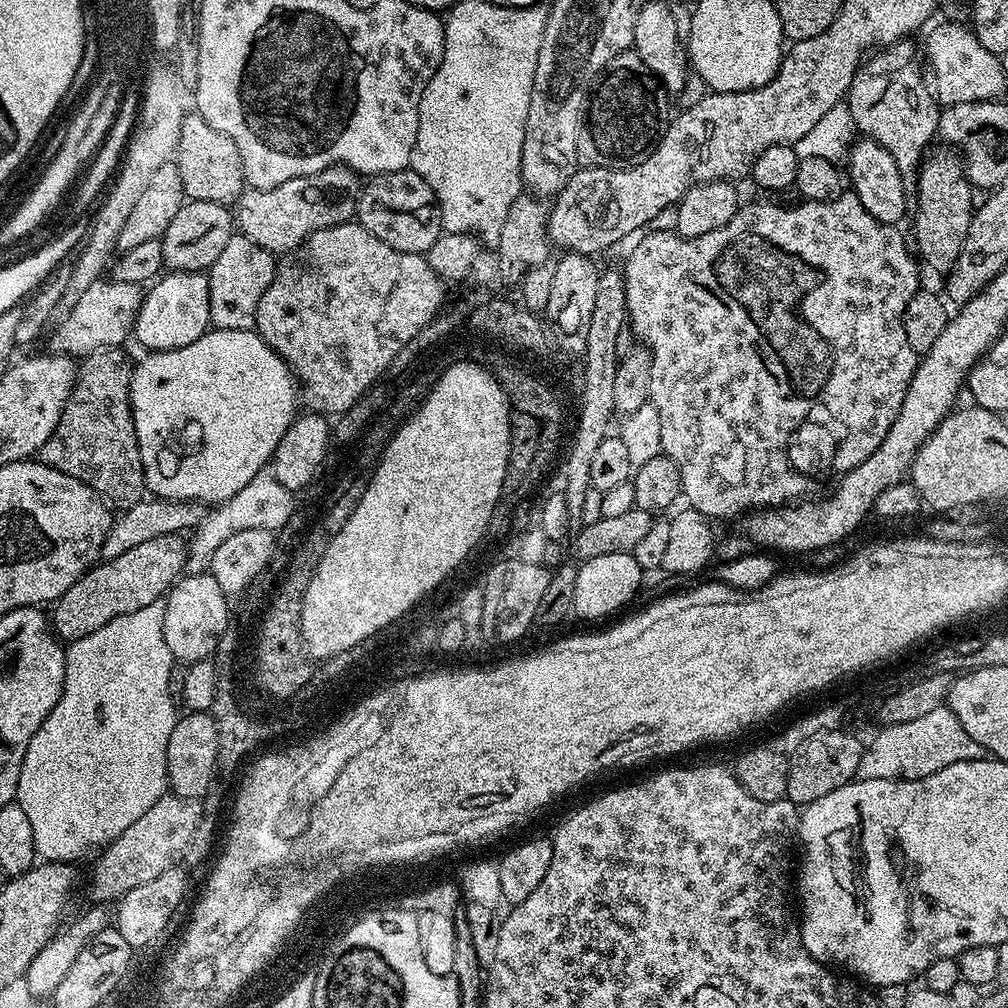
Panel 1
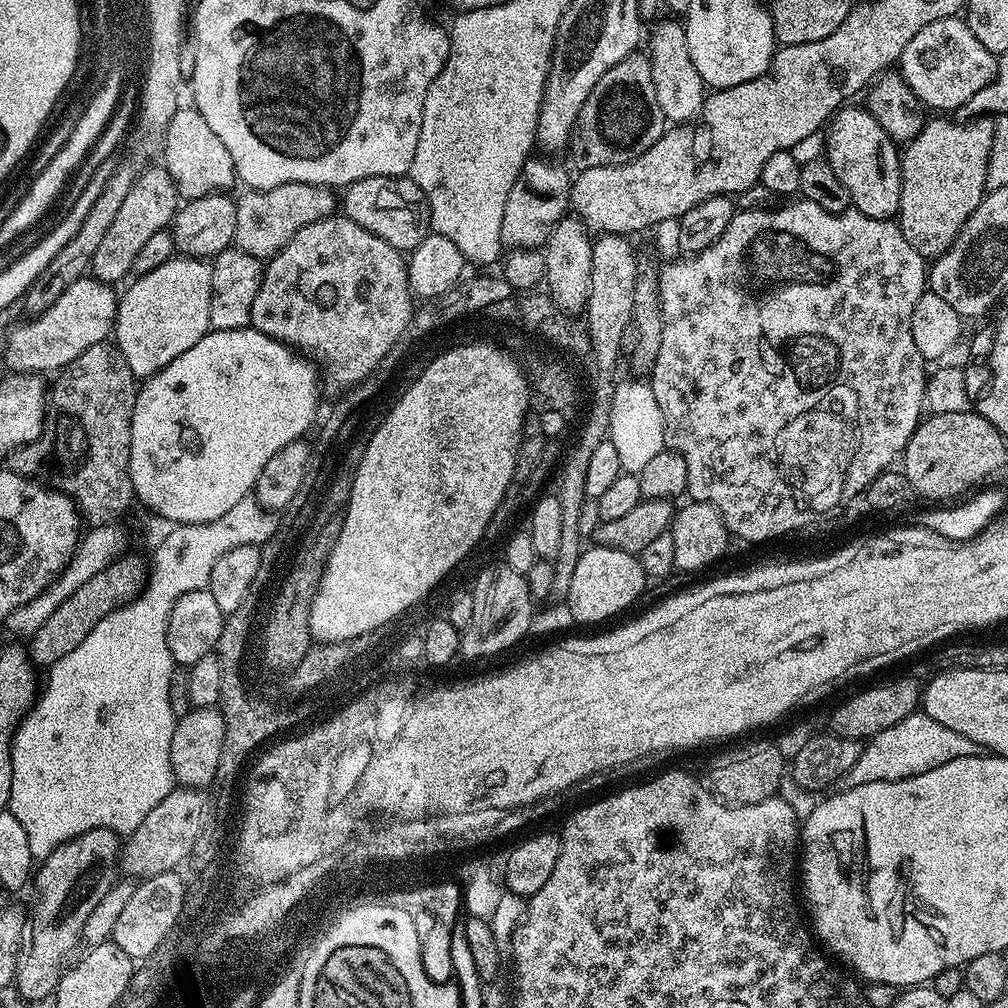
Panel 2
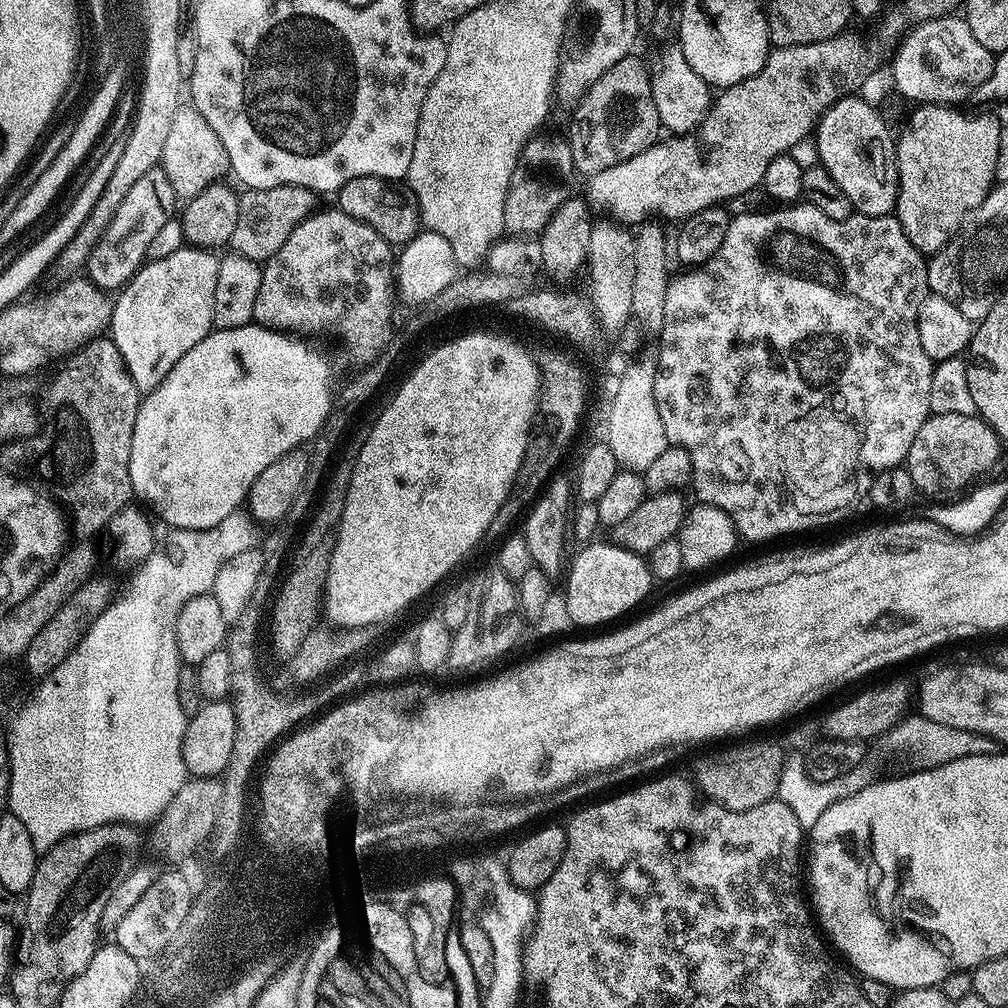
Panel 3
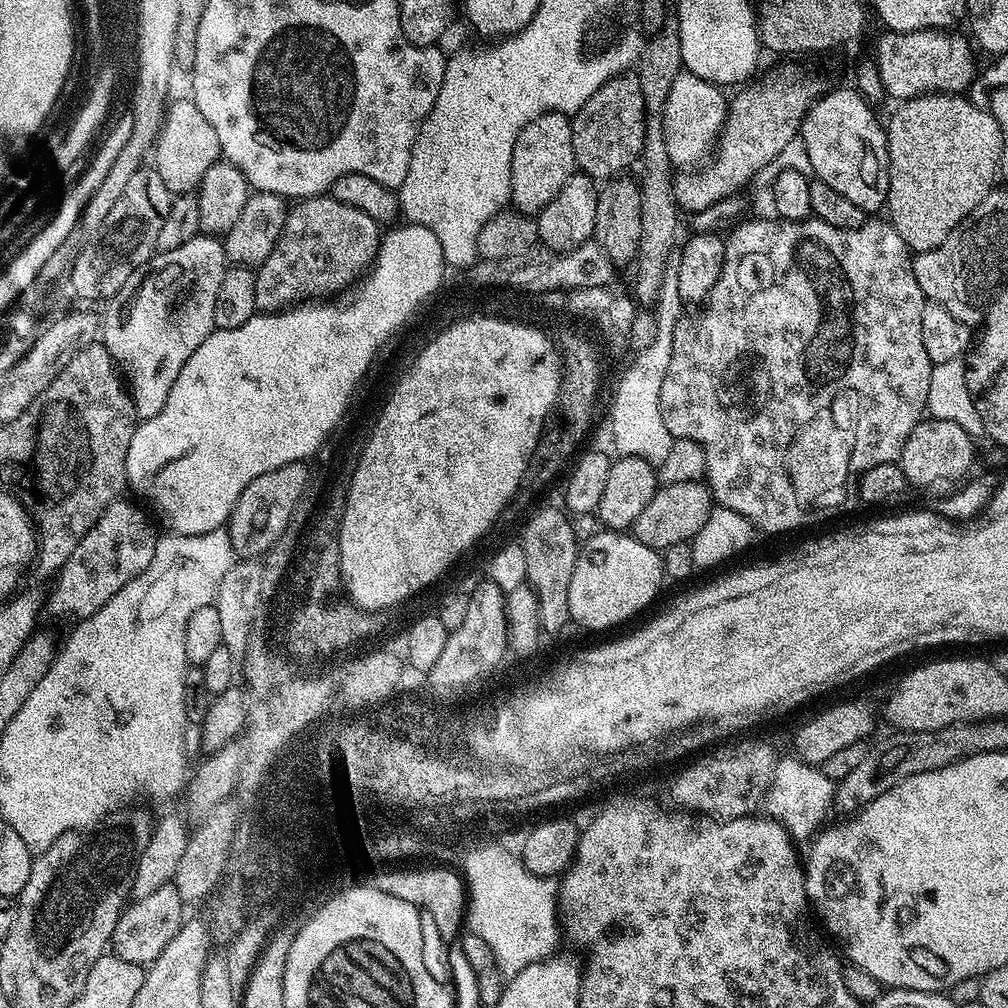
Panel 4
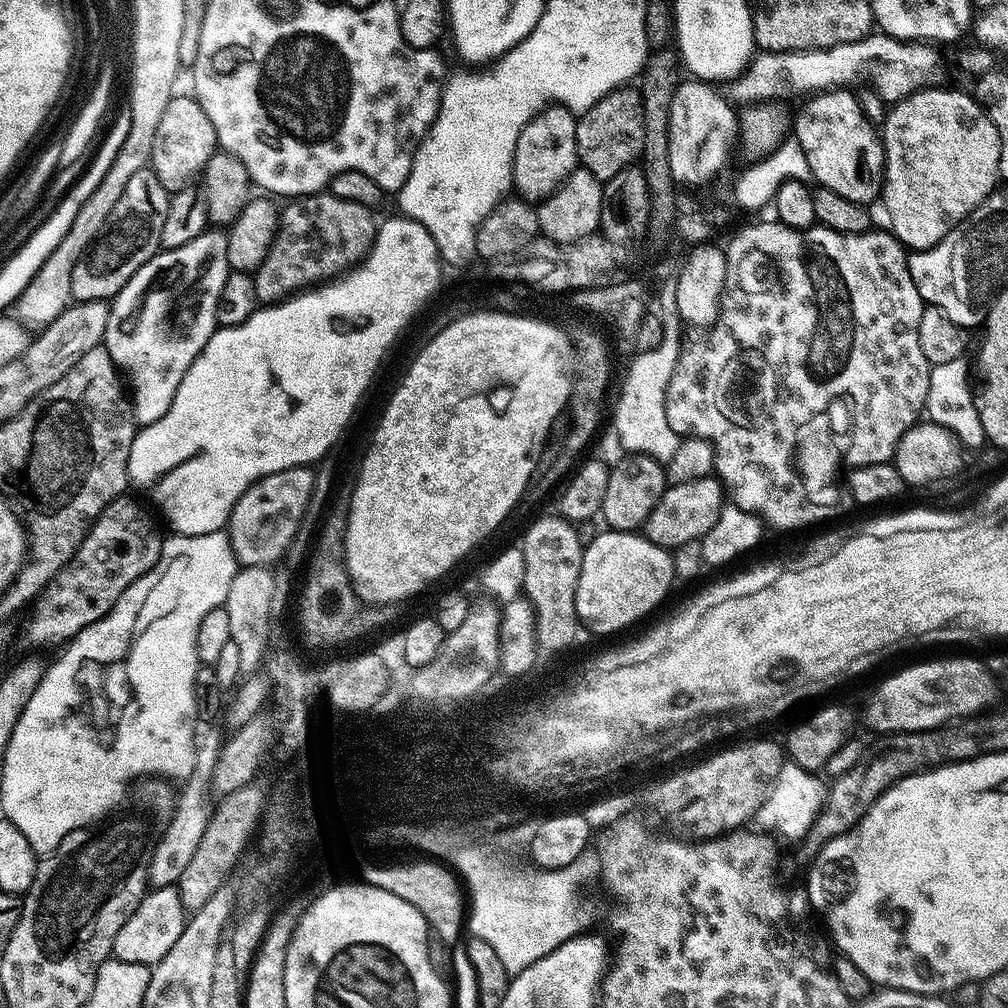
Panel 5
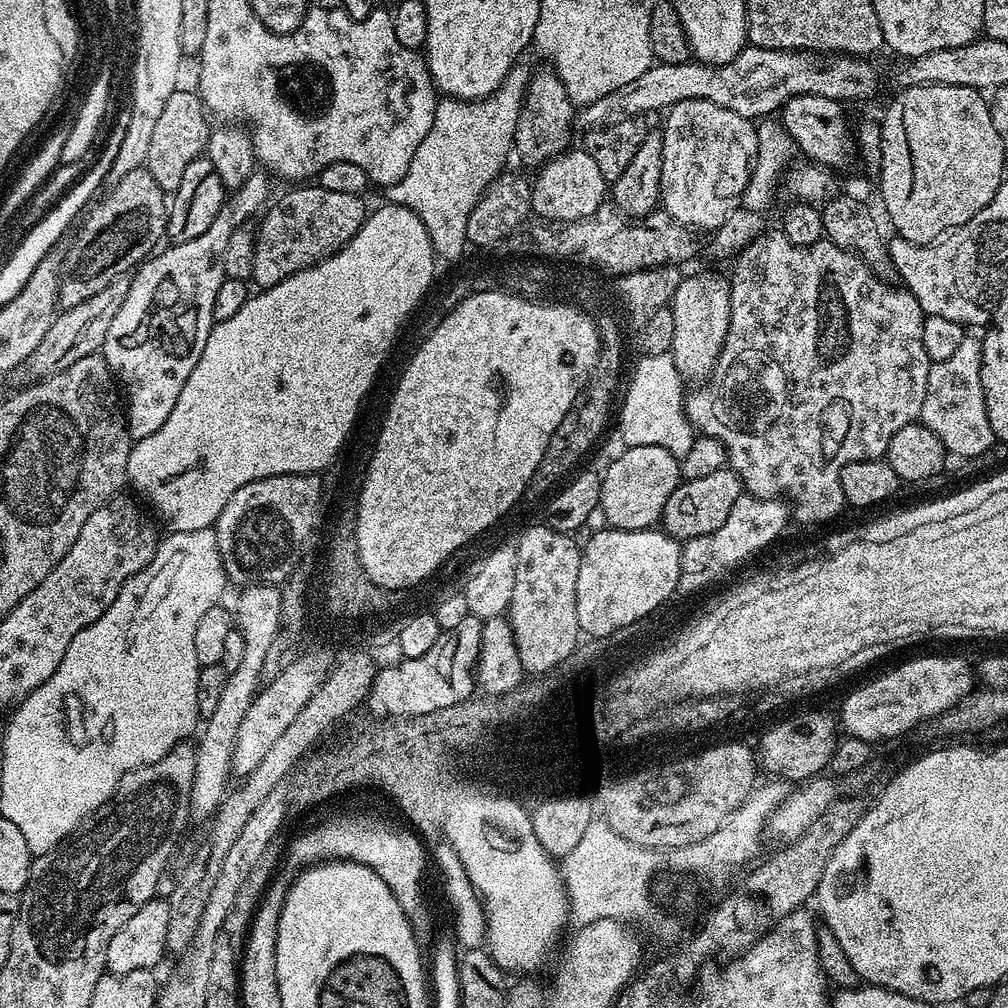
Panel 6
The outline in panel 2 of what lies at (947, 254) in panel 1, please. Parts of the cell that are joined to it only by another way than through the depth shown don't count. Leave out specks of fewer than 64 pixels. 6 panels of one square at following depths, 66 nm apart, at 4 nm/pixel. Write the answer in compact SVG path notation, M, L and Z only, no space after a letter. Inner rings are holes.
M972 118L969 124L955 124L952 120L929 119L913 140L903 145L900 157L900 210L898 223L906 242L931 262L954 242L962 226L974 214L974 210L984 201L986 195L986 174L988 159L992 153L992 143L996 137L997 125L988 118Z

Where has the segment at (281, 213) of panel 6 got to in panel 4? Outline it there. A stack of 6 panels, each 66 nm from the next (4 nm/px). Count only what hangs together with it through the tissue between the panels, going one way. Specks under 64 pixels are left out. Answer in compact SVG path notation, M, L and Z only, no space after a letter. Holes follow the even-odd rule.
M331 194L309 196L293 204L270 258L255 269L254 302L264 314L332 298L343 288L351 289L380 253L382 228L370 214L338 202Z

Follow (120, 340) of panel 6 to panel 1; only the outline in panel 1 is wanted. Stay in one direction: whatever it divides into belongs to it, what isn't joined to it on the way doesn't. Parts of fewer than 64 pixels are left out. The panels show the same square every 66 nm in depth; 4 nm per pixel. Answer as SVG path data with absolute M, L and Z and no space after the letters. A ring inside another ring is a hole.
M173 272L161 275L151 285L140 312L136 315L134 340L152 352L165 352L194 342L210 328L208 277L199 272Z

